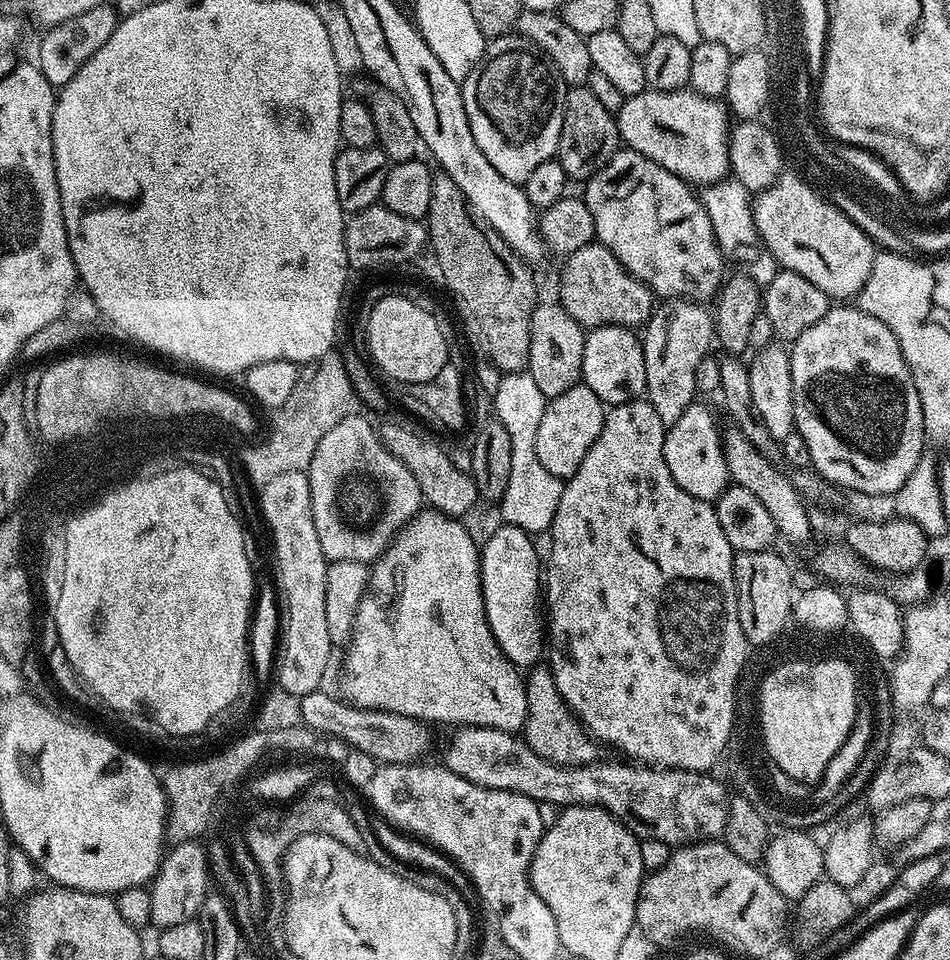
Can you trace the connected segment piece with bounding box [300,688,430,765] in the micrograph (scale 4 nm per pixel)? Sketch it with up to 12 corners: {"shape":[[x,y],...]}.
{"shape":[[323,689],[301,721],[380,764],[417,763],[423,721],[351,705]]}

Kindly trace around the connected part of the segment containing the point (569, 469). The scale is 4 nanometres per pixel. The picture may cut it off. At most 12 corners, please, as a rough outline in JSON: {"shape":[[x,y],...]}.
{"shape":[[583,382],[551,397],[538,462],[574,475],[602,434],[603,401]]}

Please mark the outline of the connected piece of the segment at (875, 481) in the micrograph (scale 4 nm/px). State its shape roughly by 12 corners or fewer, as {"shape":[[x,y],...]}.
{"shape":[[832,306],[790,348],[811,467],[891,497],[925,455],[898,338]]}

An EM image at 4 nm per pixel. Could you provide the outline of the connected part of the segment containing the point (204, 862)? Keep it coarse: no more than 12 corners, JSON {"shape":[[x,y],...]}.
{"shape":[[172,844],[152,880],[157,929],[197,919],[210,891],[207,847]]}

